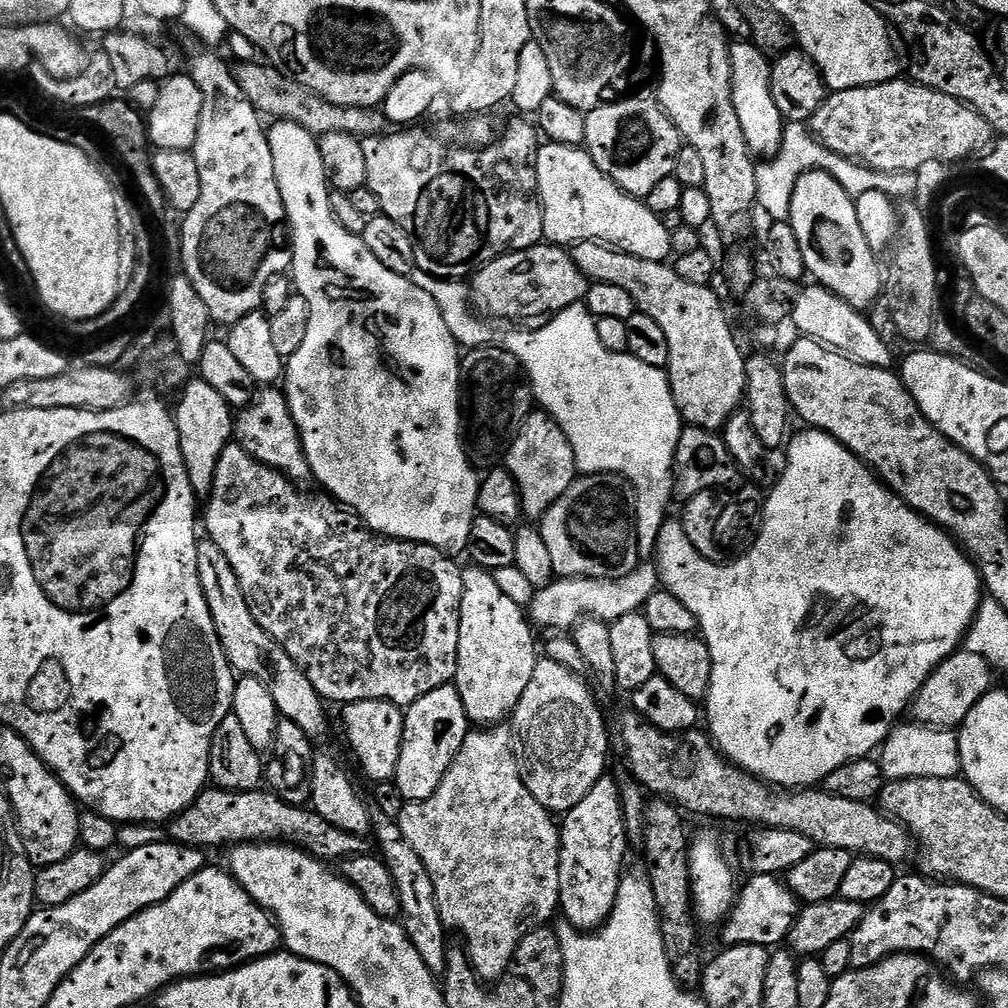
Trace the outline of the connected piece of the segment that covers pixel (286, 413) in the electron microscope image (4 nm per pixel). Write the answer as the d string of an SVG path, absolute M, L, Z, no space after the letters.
M268 386L257 391L255 400L239 409L234 420L234 436L259 464L275 468L293 482L300 482L304 475L306 477L309 475L308 460L304 457L300 432L292 420L287 395L278 389L276 386Z

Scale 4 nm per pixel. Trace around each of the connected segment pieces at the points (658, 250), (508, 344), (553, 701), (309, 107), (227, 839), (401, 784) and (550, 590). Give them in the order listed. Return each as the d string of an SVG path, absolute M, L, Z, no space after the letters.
M545 143L536 153L536 191L544 208L544 240L571 246L578 240L598 240L643 260L667 261L673 255L672 234L643 199L623 192L598 170L583 148Z
M583 303L571 304L549 320L552 320L549 324L544 324L533 332L506 333L502 346L510 354L514 354L514 358L518 358L521 368L528 373L535 403L564 429L574 450L577 473L586 476L611 474L613 477L623 478L634 489L634 515L640 551L644 554L655 553L656 539L669 515L668 503L673 503L674 500L672 463L682 431L680 411L672 397L667 371L646 366L646 362L638 362L634 354L606 350L606 346L602 346L602 341L598 338L596 317Z
M547 658L537 659L534 666L534 674L530 677L530 686L526 686L526 694L522 694L515 712L510 717L510 727L514 733L516 760L520 763L520 770L526 782L526 790L530 790L530 794L534 794L534 798L538 798L538 802L553 814L566 814L574 806L578 806L578 802L582 802L582 798L586 798L586 794L590 794L590 790L594 787L594 782L598 782L606 774L607 768L604 767L608 764L608 736L610 740L610 728L609 725L608 728L604 725L604 716L600 713L600 708L596 705L595 698L592 697L593 689L587 683L584 685L580 679L581 677L577 673L570 671L566 666L558 666L558 662Z
M240 62L235 65L234 75L242 94L252 103L261 117L277 120L293 120L301 124L307 132L319 138L331 132L342 132L351 136L379 136L385 131L386 119L383 111L376 108L351 108L338 106L326 98L322 98L314 90L302 86L287 72L271 63Z
M205 787L200 797L186 806L184 812L179 812L167 828L175 843L201 850L220 848L223 844L235 846L284 841L303 848L315 860L325 862L343 862L350 856L362 856L369 851L369 841L365 837L338 830L338 826L326 822L326 818L313 812L311 807L288 804L271 790L227 792L225 788Z
M452 684L438 686L438 690L430 690L430 694L426 694L415 700L413 704L407 705L404 714L402 754L398 758L398 770L394 781L394 787L405 796L403 798L405 801L425 800L430 798L430 794L434 794L434 790L438 790L446 770L450 770L450 766L456 761L458 750L462 750L462 742L468 737L469 731L470 721L462 706L462 698Z
M641 562L630 574L617 580L557 578L533 596L530 620L537 629L552 628L548 630L571 630L579 620L585 618L611 622L622 618L622 614L641 611L646 598L650 598L650 594L654 594L660 587L660 573L652 562Z

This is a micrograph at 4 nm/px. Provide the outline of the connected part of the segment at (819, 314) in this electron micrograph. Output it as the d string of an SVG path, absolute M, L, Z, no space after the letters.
M812 282L801 287L798 298L794 302L794 310L790 317L790 324L800 331L801 337L817 340L832 348L836 352L843 352L851 360L865 364L871 368L891 369L892 352L889 341L878 338L878 330L874 330L871 319L861 309L850 306L842 298L838 298L829 288L821 288Z

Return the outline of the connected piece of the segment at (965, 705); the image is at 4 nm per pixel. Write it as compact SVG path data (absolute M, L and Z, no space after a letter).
M957 650L952 653L948 659L943 660L935 670L930 674L930 678L920 688L920 693L916 695L915 700L910 705L910 712L919 723L929 727L941 730L956 730L963 724L966 714L970 714L970 710L974 710L974 706L978 703L987 692L993 687L992 672L993 665L986 662L986 658L982 658L973 652Z

